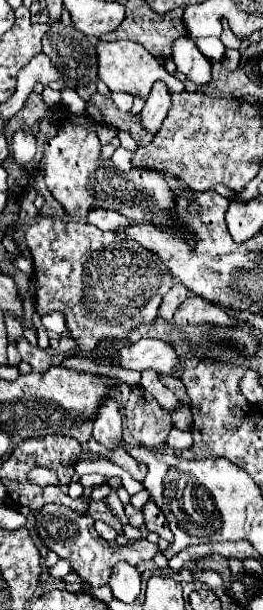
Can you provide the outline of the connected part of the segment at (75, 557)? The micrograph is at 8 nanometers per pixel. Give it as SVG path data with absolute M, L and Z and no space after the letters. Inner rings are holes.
M49 503L49 505L45 505L43 511L35 513L35 519L37 519L37 533L39 533L41 541L51 551L55 551L59 557L71 559L73 571L79 573L91 587L105 585L109 581L109 577L111 577L111 569L115 567L115 563L119 563L123 559L129 561L131 565L139 565L139 563L153 561L155 555L163 553L159 549L159 545L155 545L155 543L151 543L147 539L127 543L127 545L107 543L95 533L93 519L89 515L79 515L79 513L75 513L75 511L71 511L69 507L63 507L63 505L51 505Z

